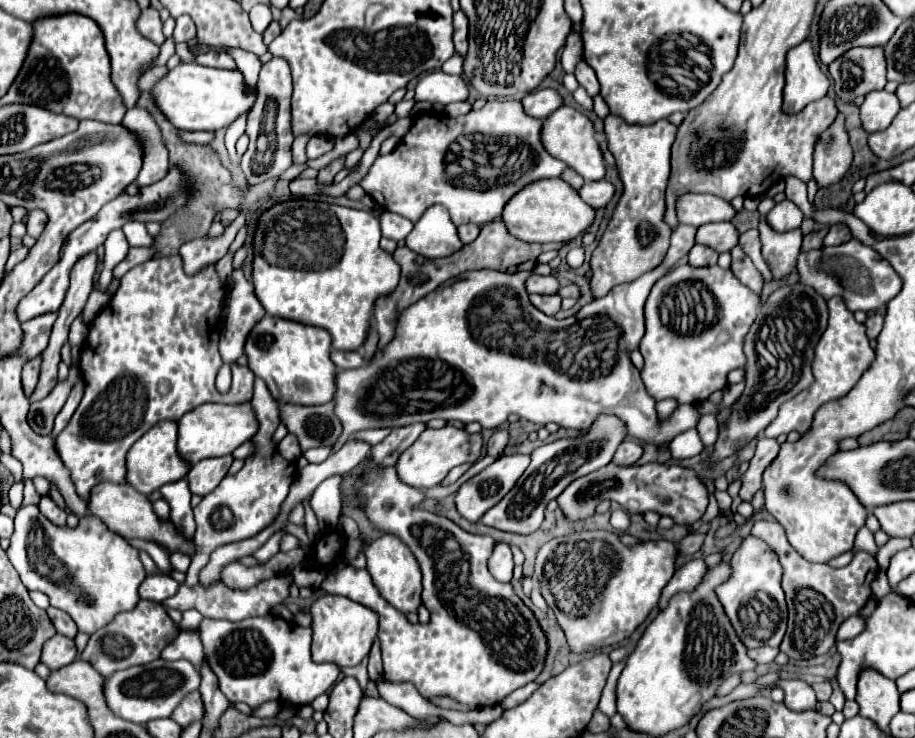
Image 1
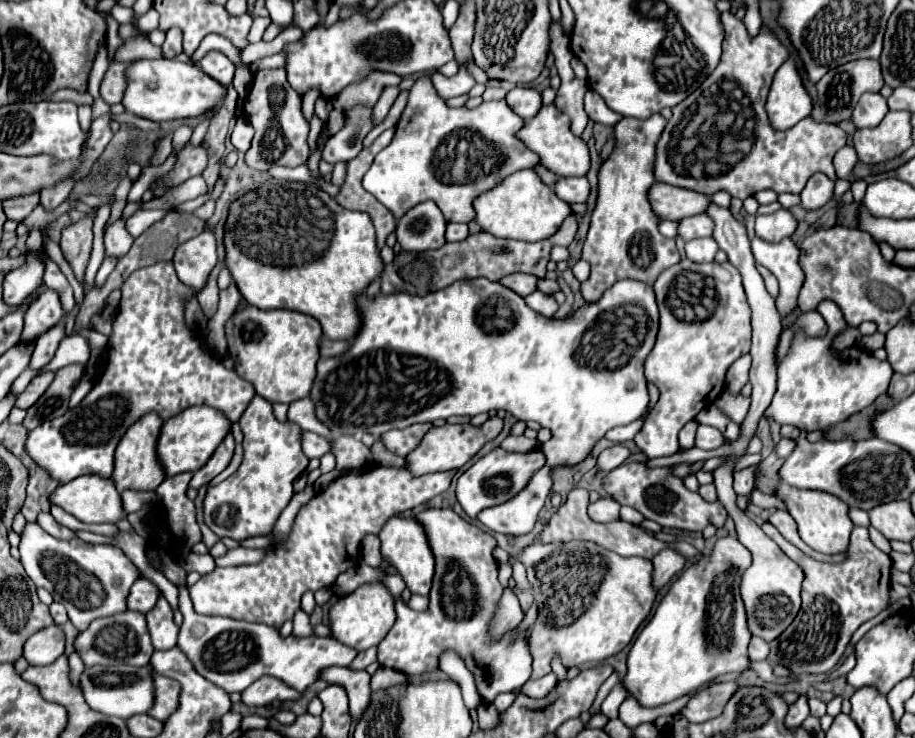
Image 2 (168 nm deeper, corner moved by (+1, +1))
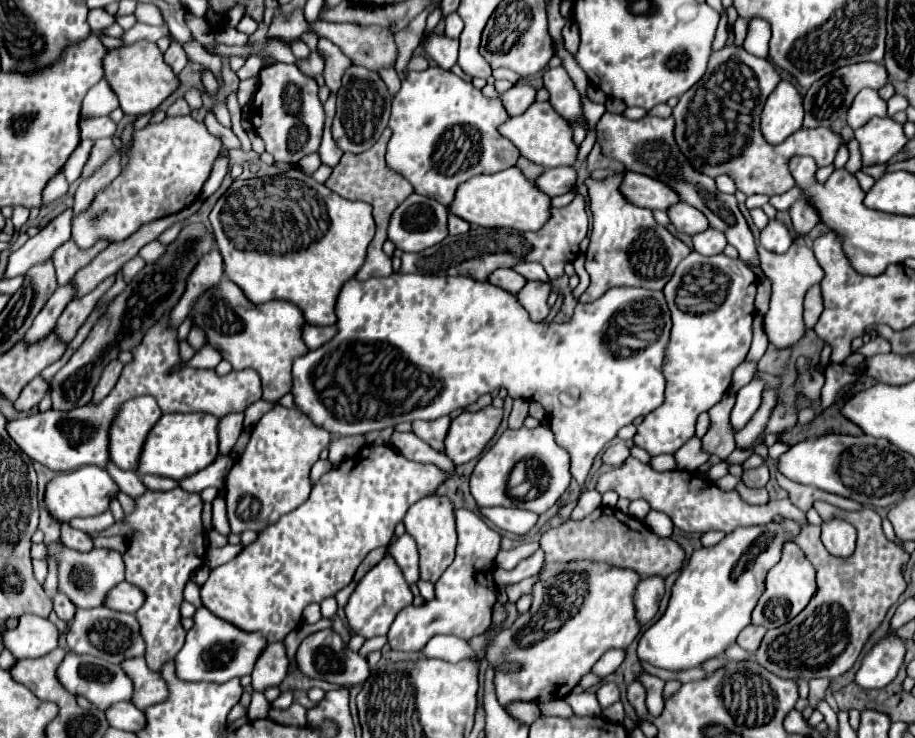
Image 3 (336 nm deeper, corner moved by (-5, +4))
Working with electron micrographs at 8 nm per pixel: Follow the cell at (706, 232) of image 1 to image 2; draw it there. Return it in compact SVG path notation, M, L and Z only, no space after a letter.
M695 215L679 221L679 237L683 241L693 241L711 235L713 235L713 221L709 219L709 215Z

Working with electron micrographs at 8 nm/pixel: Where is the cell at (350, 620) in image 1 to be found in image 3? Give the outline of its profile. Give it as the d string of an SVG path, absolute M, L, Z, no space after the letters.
M387 552L383 556L383 560L379 564L375 564L361 578L361 582L357 584L357 588L353 590L353 594L345 606L345 614L347 614L349 626L355 634L361 634L365 638L375 638L375 636L385 636L389 632L395 616L399 614L399 610L403 610L411 602L413 602L413 594L409 590L409 584L403 576L401 568L393 560L393 556Z

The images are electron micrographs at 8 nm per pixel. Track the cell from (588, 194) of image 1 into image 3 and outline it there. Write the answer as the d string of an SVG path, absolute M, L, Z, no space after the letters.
M563 166L563 168L549 168L543 172L543 176L539 176L535 180L535 186L545 192L547 196L559 196L569 192L575 186L577 174L573 166Z

